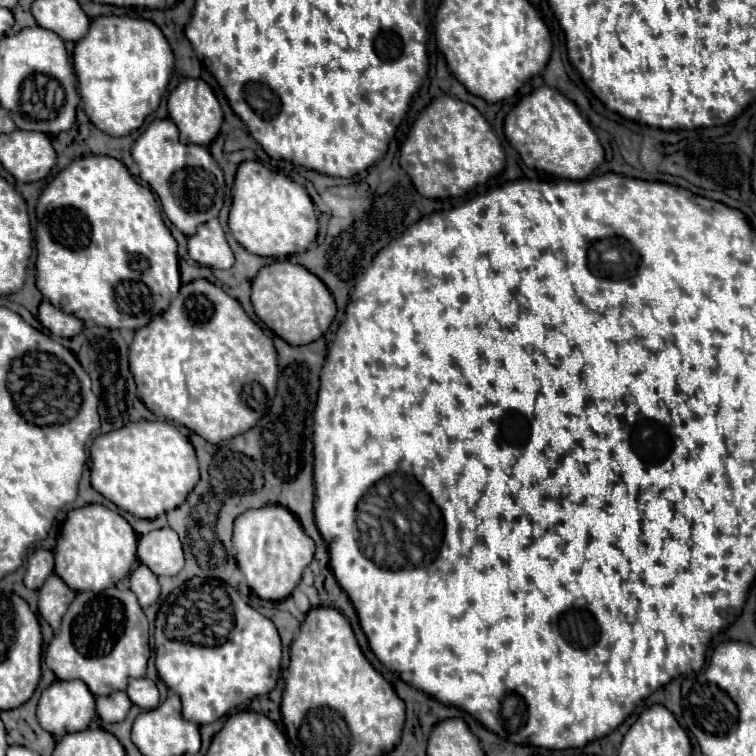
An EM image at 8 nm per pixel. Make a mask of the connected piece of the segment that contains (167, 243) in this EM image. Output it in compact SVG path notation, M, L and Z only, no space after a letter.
M84 156L78 160L72 160L64 170L58 172L58 176L42 190L40 198L38 198L38 206L36 206L36 286L42 292L44 300L52 302L54 306L62 308L64 312L70 312L74 316L78 316L80 320L94 320L96 324L102 324L106 328L142 328L146 326L154 316L162 314L172 296L178 294L180 290L180 270L178 270L178 244L170 232L170 228L164 224L162 214L158 210L156 198L152 194L152 190L146 190L142 184L138 184L134 180L134 176L128 172L128 168L112 158L112 156Z

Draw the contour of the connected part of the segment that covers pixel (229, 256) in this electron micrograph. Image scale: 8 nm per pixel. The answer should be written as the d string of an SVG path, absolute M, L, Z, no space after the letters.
M218 218L198 226L198 232L188 238L188 254L202 266L226 270L234 264L234 254L226 242Z

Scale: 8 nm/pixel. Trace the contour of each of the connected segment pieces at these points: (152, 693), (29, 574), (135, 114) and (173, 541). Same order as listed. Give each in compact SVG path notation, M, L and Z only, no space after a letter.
M130 678L126 694L130 696L130 700L136 706L140 706L144 710L152 710L160 702L160 692L150 678Z
M38 548L28 556L28 566L26 566L26 576L24 576L24 584L32 590L38 590L44 580L52 574L54 570L54 556L50 550Z
M102 14L94 18L90 22L88 34L76 42L72 60L84 112L98 130L110 136L128 136L144 124L146 116L158 108L174 70L174 54L160 26L156 26L152 20L136 18L130 14Z
M160 528L138 538L138 560L156 576L174 576L184 568L184 550L172 528Z

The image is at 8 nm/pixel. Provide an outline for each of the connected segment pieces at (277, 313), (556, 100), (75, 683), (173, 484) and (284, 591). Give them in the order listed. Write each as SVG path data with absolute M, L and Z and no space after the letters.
M288 260L260 268L252 282L252 308L274 334L294 346L318 340L336 314L336 304L326 284L322 284L322 280L318 280L308 268Z
M540 86L532 94L524 96L508 112L504 132L528 168L544 170L558 178L584 180L604 160L604 148L576 104L550 86Z
M56 680L42 692L38 702L38 722L56 738L86 730L94 716L94 694L82 680Z
M140 420L120 430L100 434L90 446L90 482L120 510L138 518L156 518L180 506L198 482L198 458L190 440L162 420Z
M266 504L262 508L246 510L234 520L232 542L236 548L238 568L244 572L248 586L262 600L284 600L292 594L302 578L304 568L312 562L314 540L302 528L300 520L280 504Z

